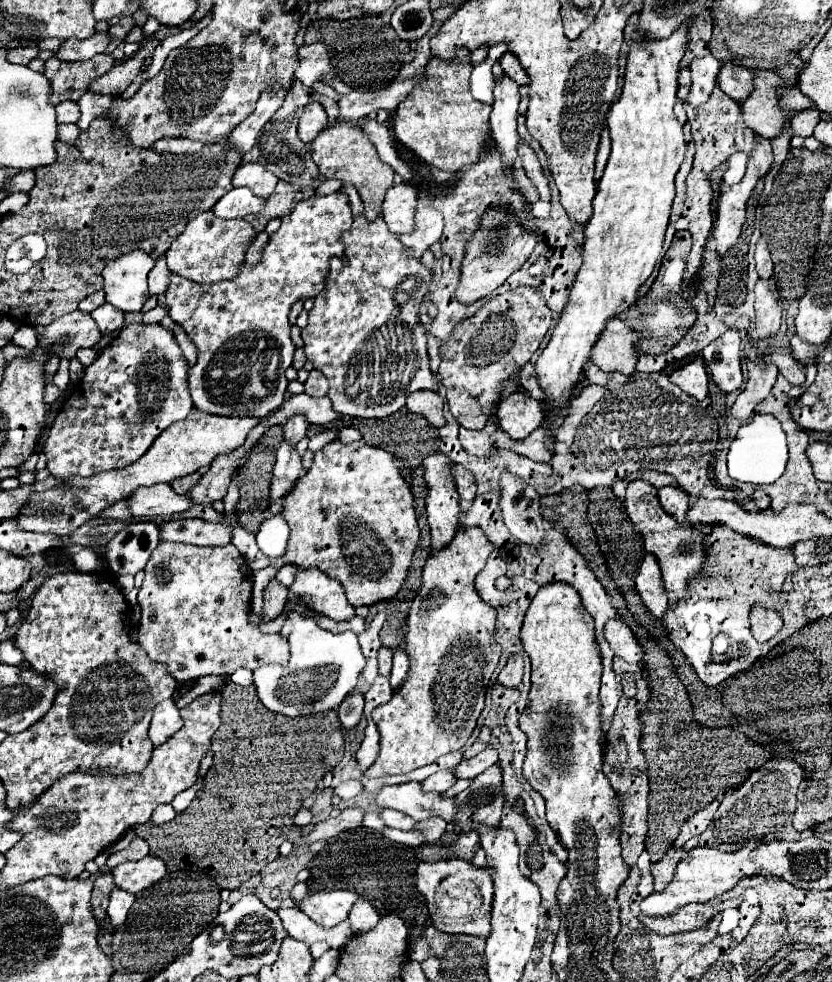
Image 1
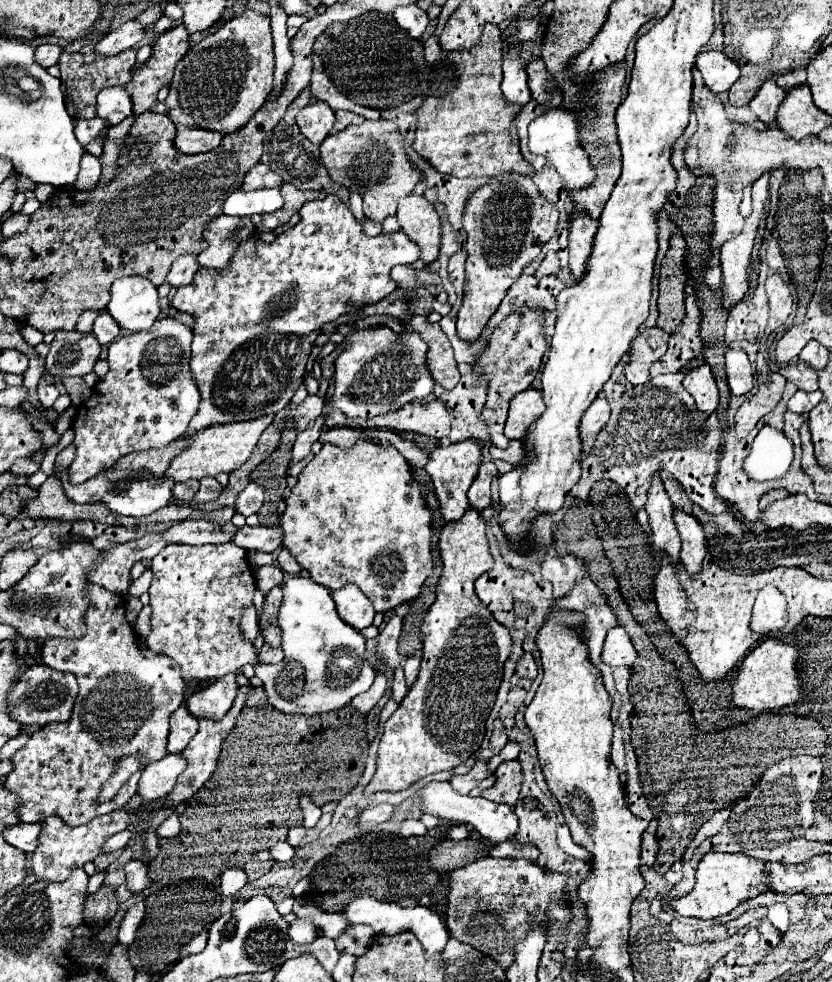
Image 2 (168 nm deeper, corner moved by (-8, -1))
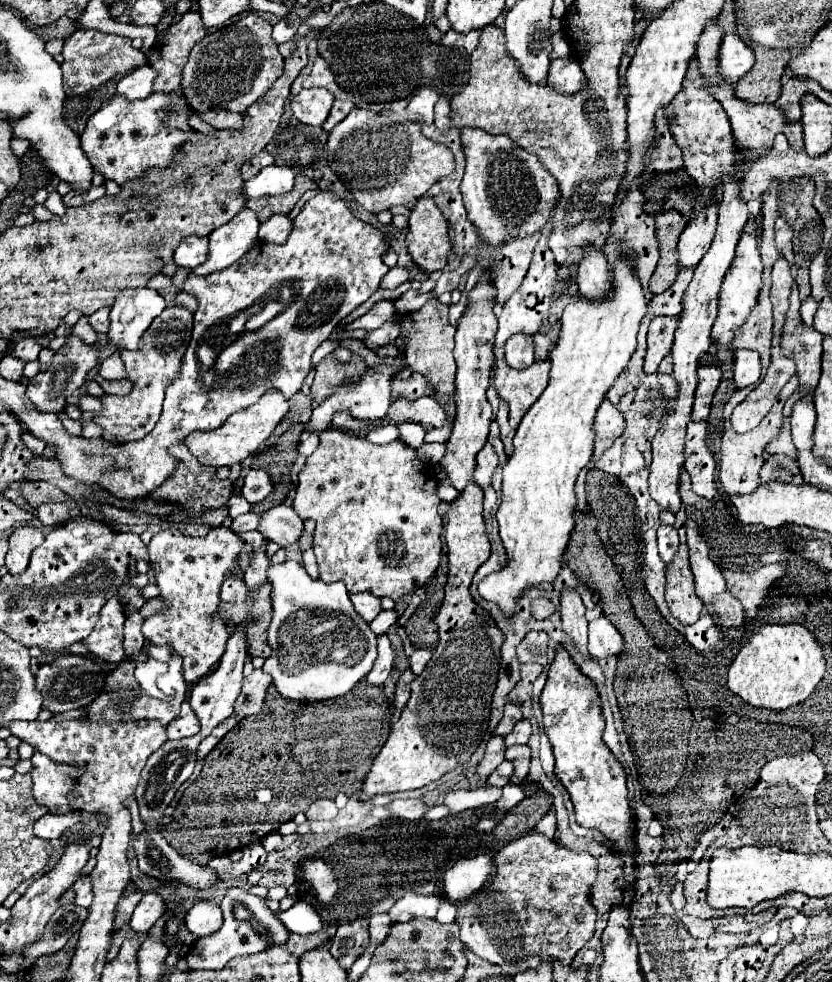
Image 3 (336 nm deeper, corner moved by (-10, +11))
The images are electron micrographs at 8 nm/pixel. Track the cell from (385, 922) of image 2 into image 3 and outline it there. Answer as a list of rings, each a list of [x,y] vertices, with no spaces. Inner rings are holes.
[[[443,900],[443,904],[439,904],[439,912],[435,916],[435,922],[449,924],[449,922],[455,920],[455,916],[457,916],[457,906],[453,902],[449,902],[449,900]]]

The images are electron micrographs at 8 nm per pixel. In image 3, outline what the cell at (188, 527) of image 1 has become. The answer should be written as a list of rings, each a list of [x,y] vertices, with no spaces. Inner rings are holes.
[[[275,506],[267,512],[263,512],[263,520],[259,522],[257,528],[267,540],[277,542],[281,548],[287,544],[297,542],[303,530],[303,520],[295,514],[293,508],[289,506]]]

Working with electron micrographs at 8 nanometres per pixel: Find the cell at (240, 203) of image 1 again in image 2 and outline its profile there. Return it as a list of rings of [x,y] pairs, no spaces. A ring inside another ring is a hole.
[[[261,188],[261,190],[235,190],[223,206],[223,214],[229,216],[253,216],[277,212],[283,206],[279,188]]]

